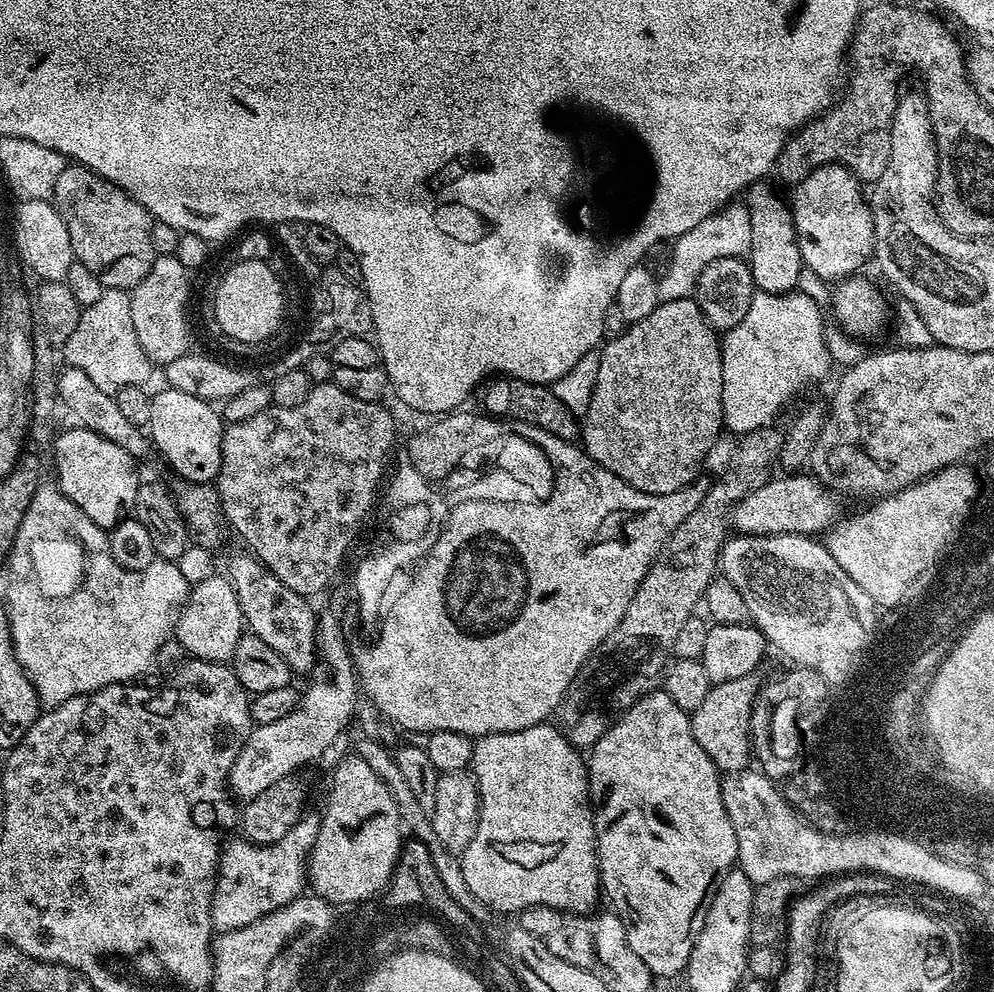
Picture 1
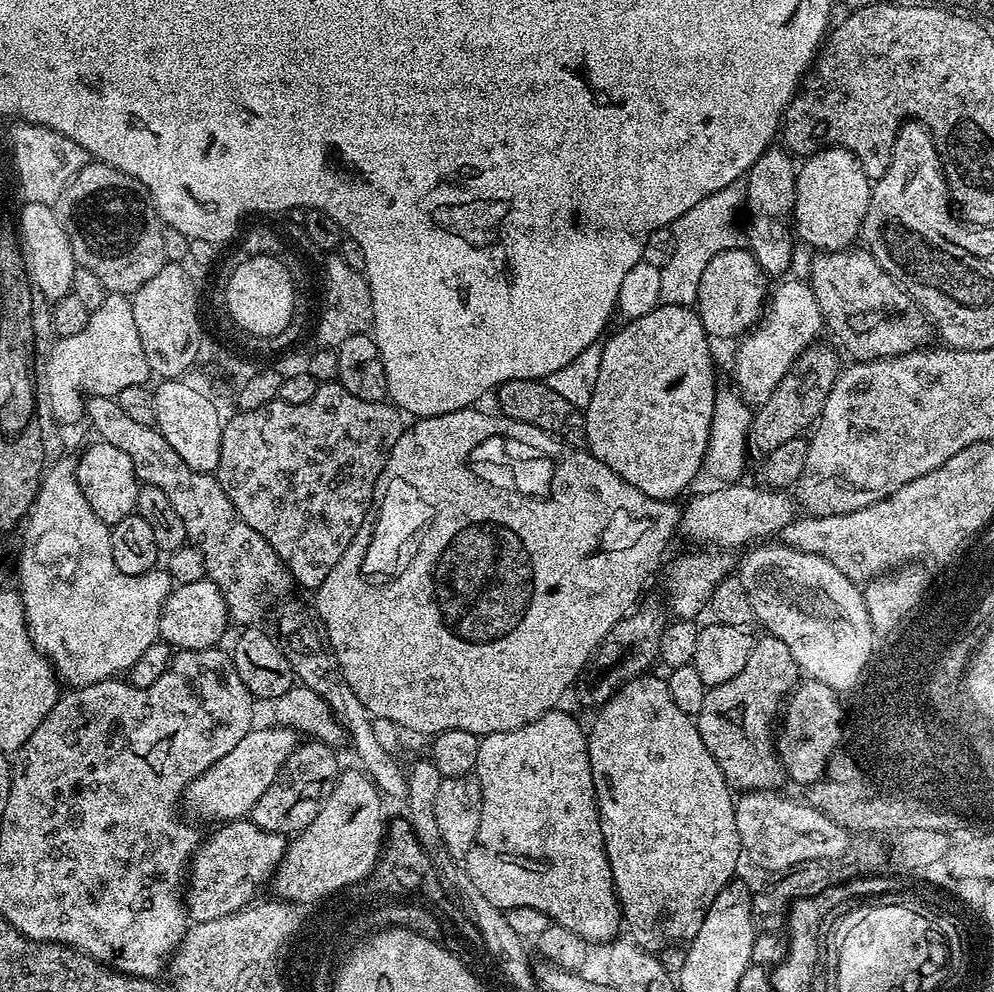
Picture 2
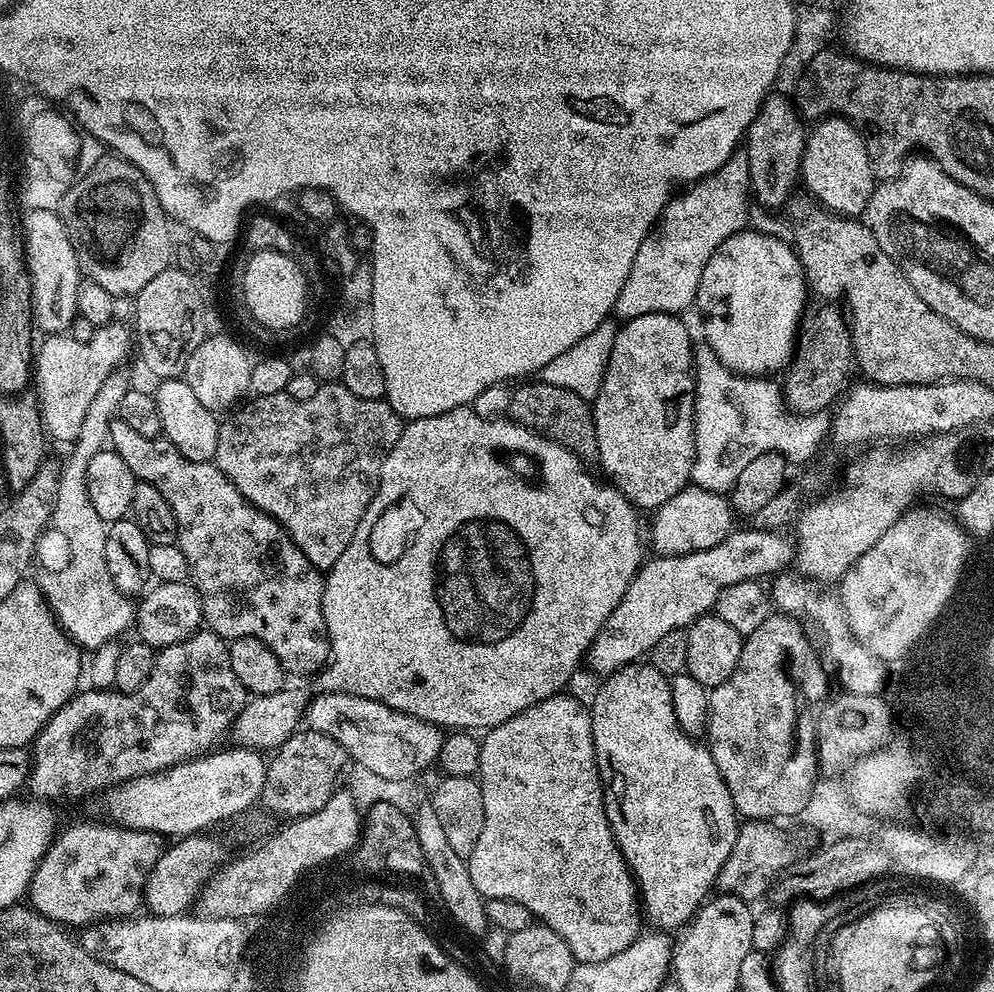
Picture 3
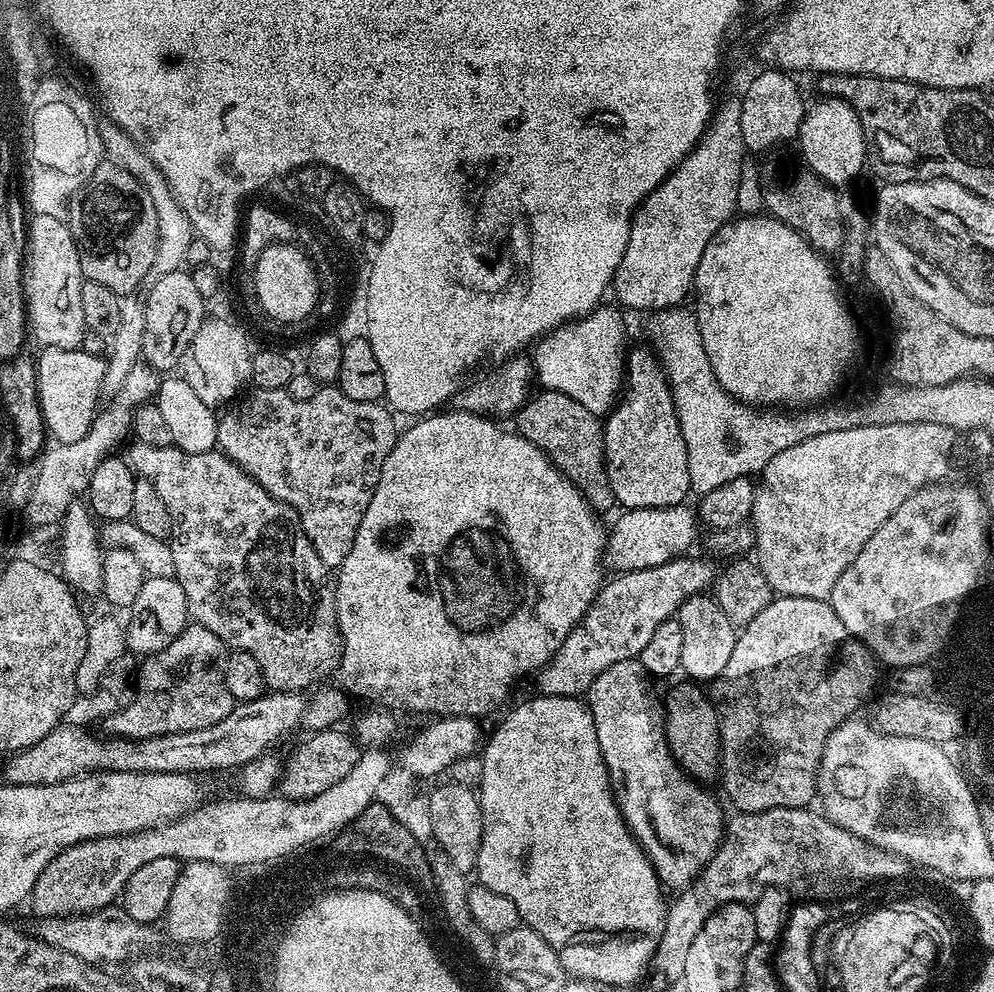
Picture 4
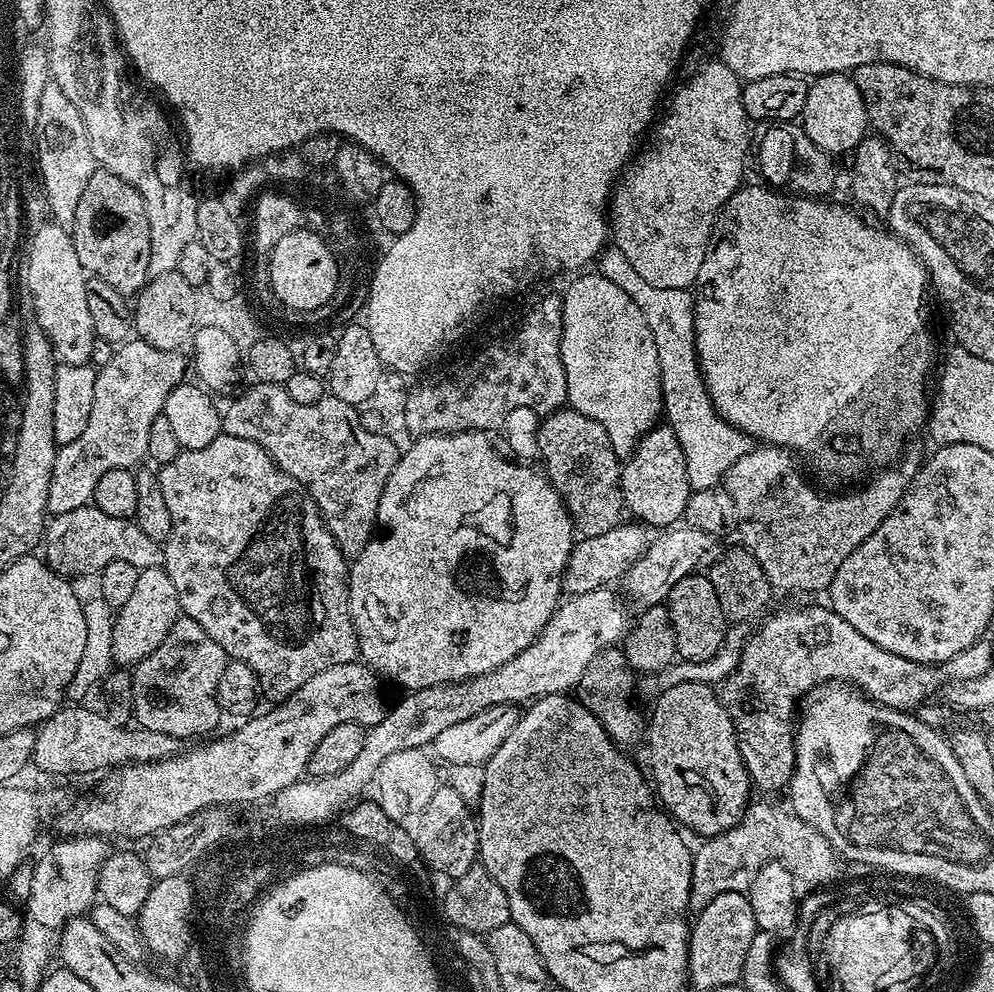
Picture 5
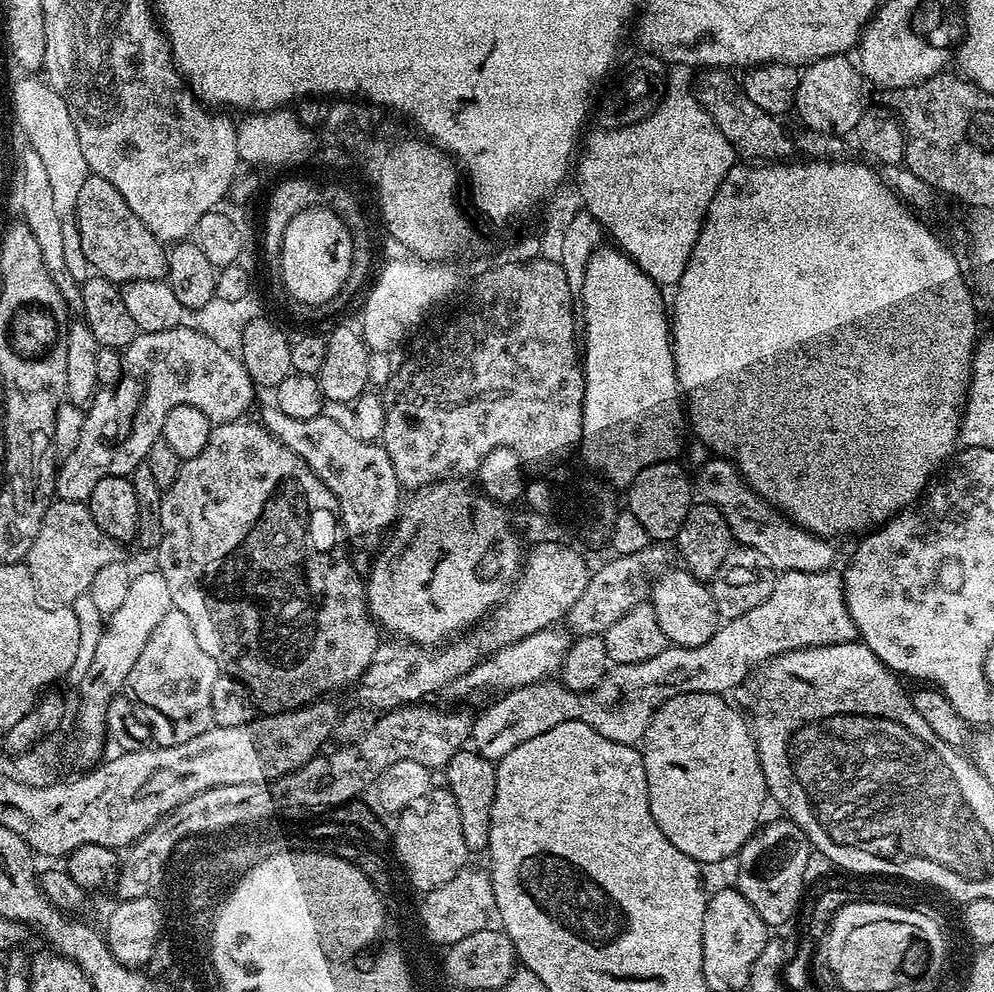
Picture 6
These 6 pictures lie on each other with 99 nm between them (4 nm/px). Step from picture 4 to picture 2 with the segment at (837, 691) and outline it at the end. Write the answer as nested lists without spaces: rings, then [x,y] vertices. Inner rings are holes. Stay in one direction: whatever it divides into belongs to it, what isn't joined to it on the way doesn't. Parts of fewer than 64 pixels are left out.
[[[764,634],[753,643],[750,662],[742,666],[742,674],[708,690],[706,702],[702,702],[702,710],[694,718],[696,729],[733,789],[752,792],[780,788],[786,768],[774,751],[772,723],[776,715],[778,720],[786,697],[801,676],[790,650],[786,650],[786,642]]]

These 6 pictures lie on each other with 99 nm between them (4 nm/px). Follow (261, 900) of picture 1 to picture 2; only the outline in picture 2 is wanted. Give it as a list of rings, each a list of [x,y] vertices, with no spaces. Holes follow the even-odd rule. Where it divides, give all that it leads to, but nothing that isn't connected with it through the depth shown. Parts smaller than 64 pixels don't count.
[[[251,819],[230,820],[219,825],[217,832],[207,833],[206,839],[192,856],[186,873],[186,911],[195,923],[210,922],[214,918],[226,918],[241,912],[257,899],[260,887],[267,885],[276,875],[276,867],[288,851],[289,837],[262,830]]]

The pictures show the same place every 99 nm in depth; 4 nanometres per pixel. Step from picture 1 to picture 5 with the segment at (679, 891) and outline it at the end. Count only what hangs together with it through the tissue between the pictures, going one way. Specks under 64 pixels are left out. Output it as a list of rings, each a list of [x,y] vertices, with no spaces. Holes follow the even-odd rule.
[[[613,646],[602,650],[602,654],[598,654],[598,658],[594,658],[590,666],[586,666],[586,672],[582,674],[574,689],[575,699],[579,700],[582,706],[586,706],[586,710],[590,710],[590,714],[594,714],[598,722],[602,722],[606,734],[617,746],[636,744],[639,740],[641,743],[646,736],[645,713],[640,713],[632,705],[632,699],[636,696],[635,679],[637,680],[637,677],[626,662],[623,647]]]

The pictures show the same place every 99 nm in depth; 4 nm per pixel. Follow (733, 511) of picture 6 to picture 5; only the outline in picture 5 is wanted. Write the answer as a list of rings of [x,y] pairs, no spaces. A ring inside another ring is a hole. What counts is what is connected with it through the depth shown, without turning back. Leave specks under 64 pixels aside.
[[[760,446],[747,452],[730,466],[730,470],[722,481],[722,486],[734,498],[736,511],[736,528],[740,532],[739,543],[754,554],[758,566],[766,574],[773,589],[785,588],[788,592],[820,592],[829,587],[838,574],[838,566],[882,526],[884,519],[898,506],[905,488],[910,481],[910,472],[904,468],[888,466],[880,472],[865,488],[857,492],[848,492],[845,496],[823,496],[806,477],[800,473],[796,465],[797,457],[787,448]]]

